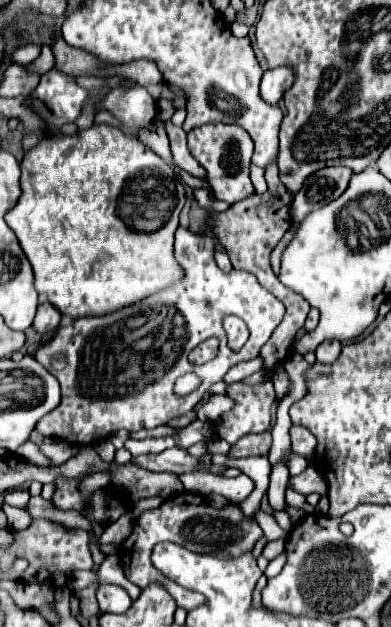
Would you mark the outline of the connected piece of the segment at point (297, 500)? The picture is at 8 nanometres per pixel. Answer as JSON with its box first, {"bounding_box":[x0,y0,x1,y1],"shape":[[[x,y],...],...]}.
{"bounding_box":[287,490,313,512],"shape":[[[287,490],[287,504],[289,506],[295,506],[295,508],[301,508],[301,510],[305,510],[305,512],[313,512],[313,508],[307,504],[307,500],[305,500],[305,496],[303,494],[297,494],[295,490]]]}

